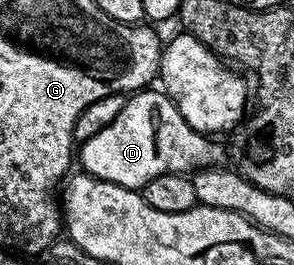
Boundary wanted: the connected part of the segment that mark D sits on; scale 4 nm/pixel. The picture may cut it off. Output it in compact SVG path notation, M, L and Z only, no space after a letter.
M142 89L130 94L111 125L99 129L95 137L83 140L79 159L81 155L80 170L84 174L136 191L144 189L155 177L167 173L183 175L226 162L223 144L212 143L208 134L187 125L164 90L153 90Z

